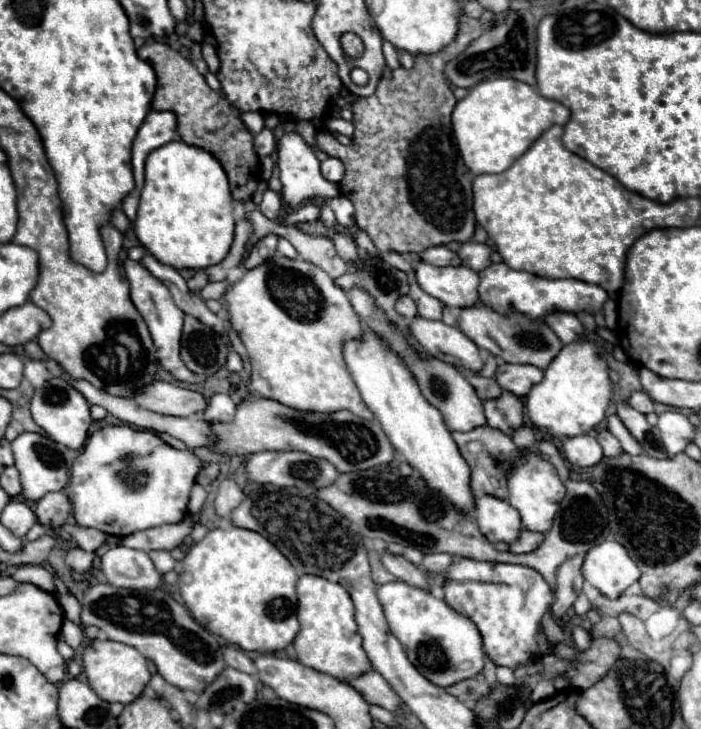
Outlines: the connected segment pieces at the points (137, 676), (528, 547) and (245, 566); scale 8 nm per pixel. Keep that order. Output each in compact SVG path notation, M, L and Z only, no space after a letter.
M96 638L96 640L92 640L84 648L84 652L82 652L82 662L84 662L82 668L84 668L84 674L88 678L88 684L106 702L130 704L130 702L134 702L142 694L144 686L150 680L146 658L136 648L126 646L122 642L108 640L108 638Z
M524 530L520 534L520 542L514 542L510 546L510 552L512 554L528 554L528 552L534 552L542 542L544 542L544 534L536 534L536 532Z
M230 526L210 530L180 562L180 596L190 614L230 644L250 652L278 652L294 642L300 624L296 618L296 568L258 532Z

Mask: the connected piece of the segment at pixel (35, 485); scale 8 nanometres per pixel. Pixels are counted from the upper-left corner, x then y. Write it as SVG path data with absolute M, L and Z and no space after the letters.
M22 432L14 442L12 442L12 452L14 452L14 466L20 472L20 480L22 480L22 488L24 488L24 498L28 500L40 500L44 494L48 492L58 492L68 484L68 468L64 464L62 452L58 448L58 444L54 440L50 440L48 436L42 434L34 434L34 432Z

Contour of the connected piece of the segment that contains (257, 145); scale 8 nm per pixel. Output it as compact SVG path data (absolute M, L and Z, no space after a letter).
M262 130L254 136L254 150L256 154L262 158L262 156L270 156L274 152L274 134L270 130Z

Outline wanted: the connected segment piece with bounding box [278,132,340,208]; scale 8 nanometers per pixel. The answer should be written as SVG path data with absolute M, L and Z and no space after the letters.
M290 132L282 136L278 146L278 170L282 182L282 200L290 208L300 206L308 198L334 198L340 194L338 184L328 182L320 174L320 160L316 158L314 150L304 142L304 138L298 132Z

